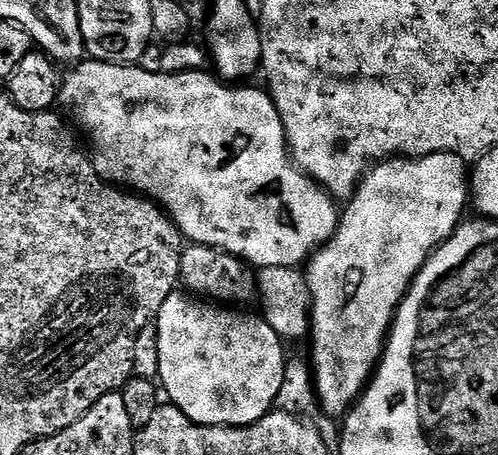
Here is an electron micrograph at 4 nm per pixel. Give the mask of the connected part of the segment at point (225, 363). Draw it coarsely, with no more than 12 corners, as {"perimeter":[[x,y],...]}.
{"perimeter":[[173,293],[158,379],[186,418],[245,427],[277,406],[285,340]]}

